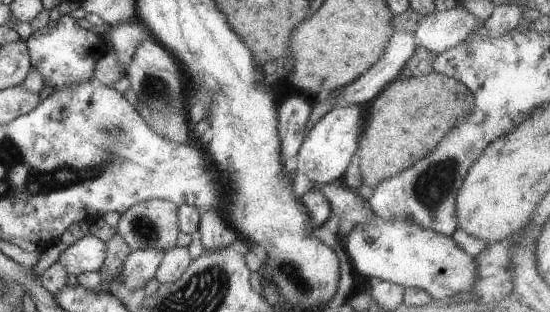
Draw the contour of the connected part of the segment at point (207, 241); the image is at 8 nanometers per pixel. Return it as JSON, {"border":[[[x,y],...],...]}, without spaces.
{"border":[[[207,209],[203,215],[200,215],[197,236],[200,238],[204,251],[209,253],[221,251],[237,239],[235,231],[227,225],[227,221],[221,217],[217,209]]]}

